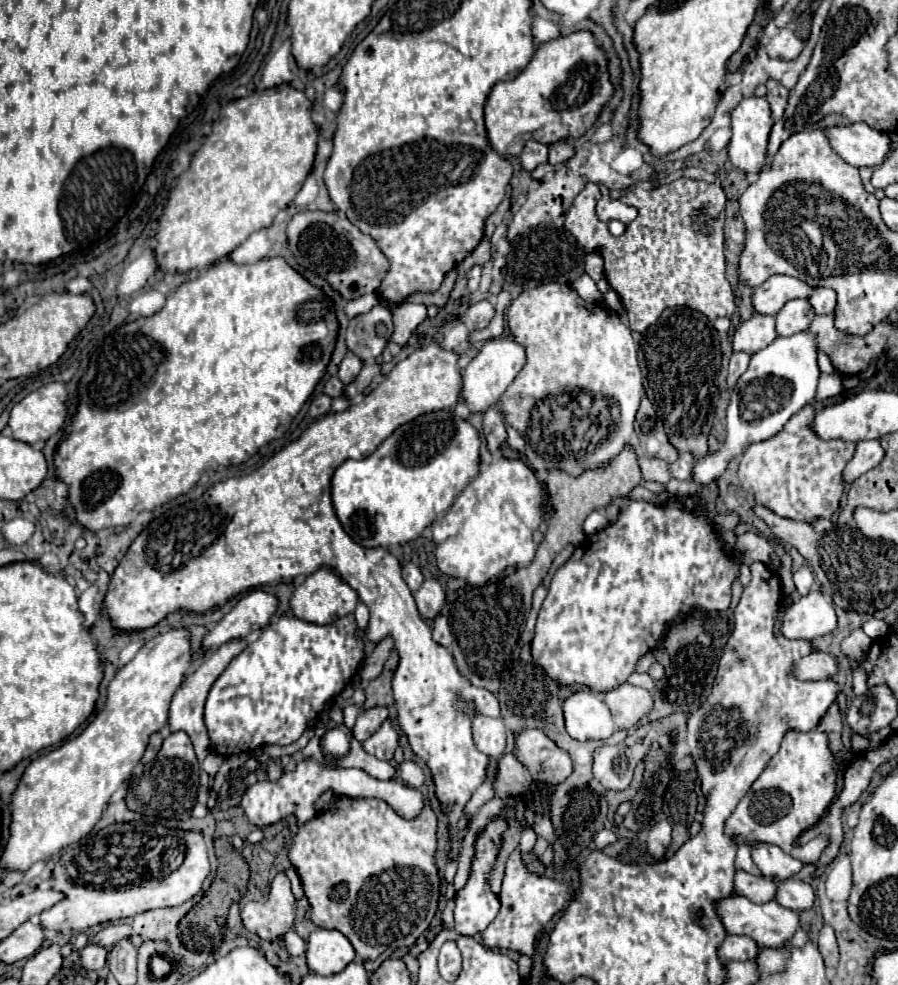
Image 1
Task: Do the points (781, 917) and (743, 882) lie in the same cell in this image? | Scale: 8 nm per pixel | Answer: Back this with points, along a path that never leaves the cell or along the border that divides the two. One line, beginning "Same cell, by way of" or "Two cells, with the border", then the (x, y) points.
Two cells, with the border (737, 895), (744, 896), (746, 897), (746, 899), (752, 901), (752, 903), (757, 904), (769, 903), (770, 901), (775, 900)

